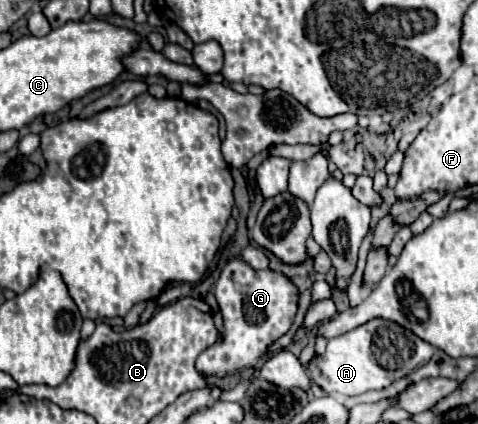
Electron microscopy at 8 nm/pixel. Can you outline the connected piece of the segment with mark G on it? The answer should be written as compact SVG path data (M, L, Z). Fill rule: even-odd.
M242 258L228 260L216 282L216 300L224 318L224 334L196 358L196 370L202 376L224 378L254 366L268 346L290 330L298 312L298 298L300 292L288 276L274 270L254 270Z

